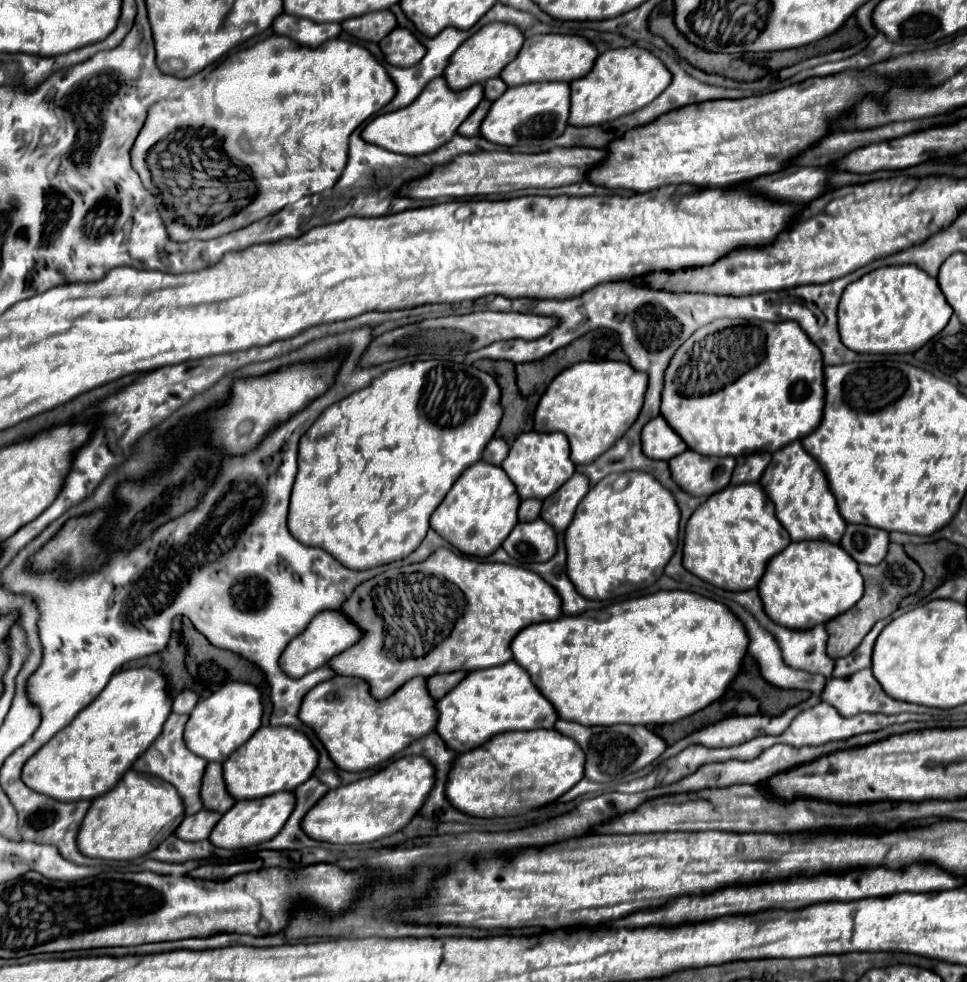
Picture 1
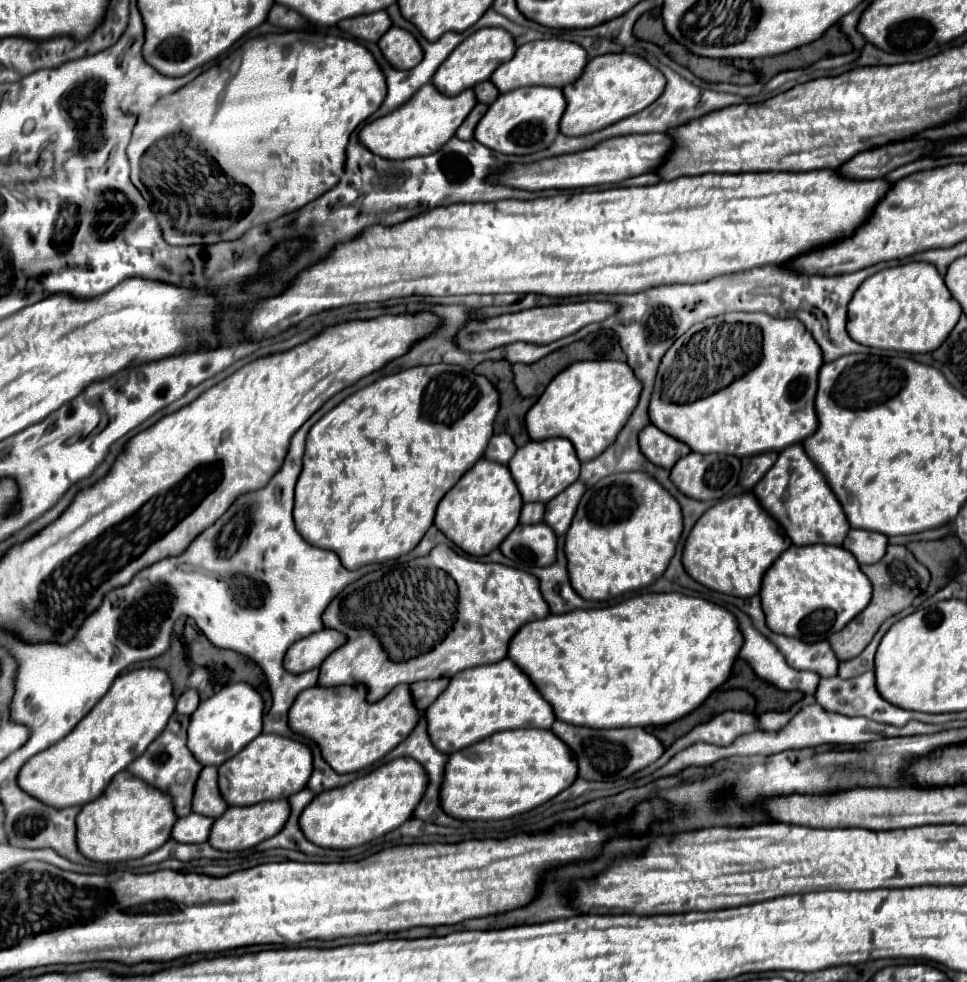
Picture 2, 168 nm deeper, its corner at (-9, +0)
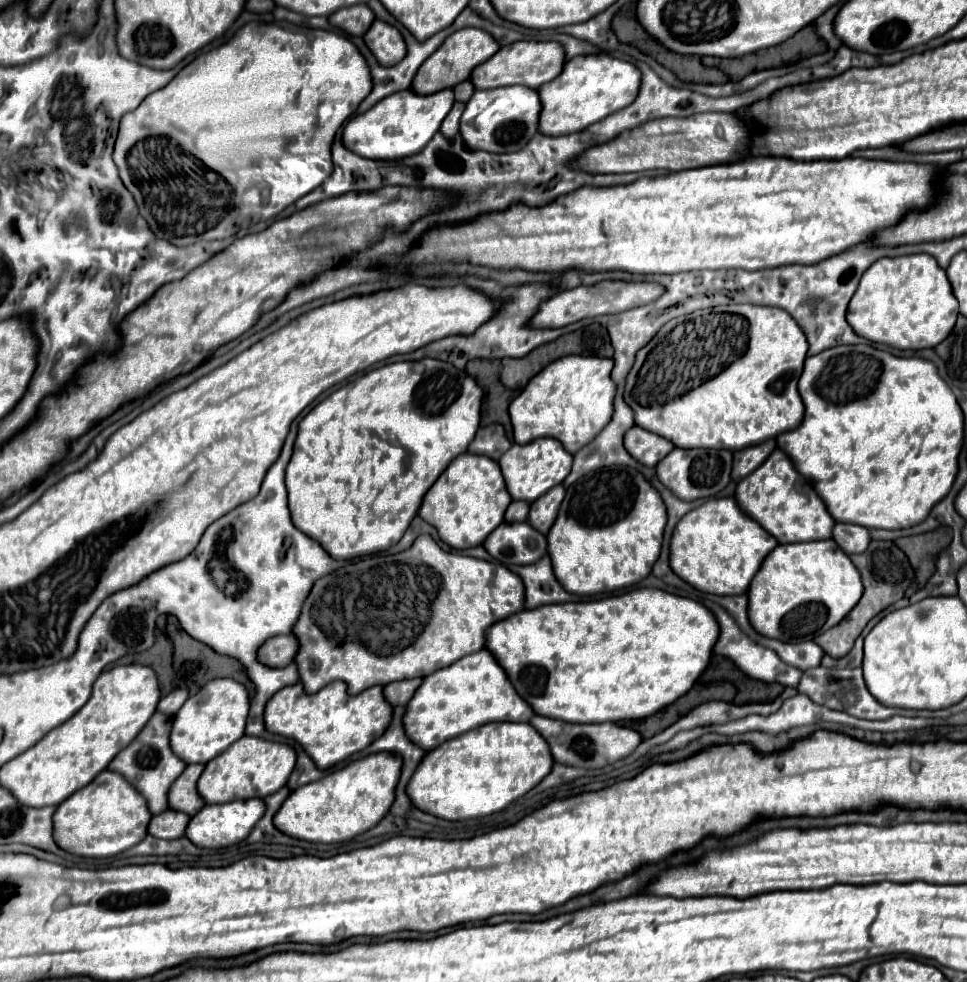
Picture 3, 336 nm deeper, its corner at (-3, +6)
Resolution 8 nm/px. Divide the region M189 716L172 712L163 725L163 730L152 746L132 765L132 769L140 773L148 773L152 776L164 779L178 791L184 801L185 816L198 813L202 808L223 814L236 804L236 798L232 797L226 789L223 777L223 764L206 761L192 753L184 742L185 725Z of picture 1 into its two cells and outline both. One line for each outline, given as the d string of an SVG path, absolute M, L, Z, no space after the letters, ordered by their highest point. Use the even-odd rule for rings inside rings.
M172 712L164 723L161 734L154 740L152 746L148 747L148 750L140 755L140 758L136 759L136 762L131 767L140 773L148 773L152 776L160 777L160 779L164 779L164 781L173 785L184 801L185 816L194 815L204 808L200 790L202 788L203 775L209 762L198 757L186 747L184 731L188 718L189 716L186 716L186 714Z
M208 762L200 794L204 808L220 814L227 813L236 804L236 798L226 789L222 763Z

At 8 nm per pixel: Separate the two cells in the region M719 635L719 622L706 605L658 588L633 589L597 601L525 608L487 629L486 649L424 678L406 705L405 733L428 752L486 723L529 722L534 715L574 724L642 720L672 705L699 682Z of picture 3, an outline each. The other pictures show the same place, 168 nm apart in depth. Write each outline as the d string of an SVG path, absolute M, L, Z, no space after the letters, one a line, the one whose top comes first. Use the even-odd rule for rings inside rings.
M643 587L597 601L525 608L489 627L485 647L536 715L574 724L619 723L651 717L686 695L708 669L719 635L719 622L700 601Z
M482 649L425 677L406 705L403 725L409 740L428 752L486 723L529 722L534 715L535 711L515 691L495 656Z

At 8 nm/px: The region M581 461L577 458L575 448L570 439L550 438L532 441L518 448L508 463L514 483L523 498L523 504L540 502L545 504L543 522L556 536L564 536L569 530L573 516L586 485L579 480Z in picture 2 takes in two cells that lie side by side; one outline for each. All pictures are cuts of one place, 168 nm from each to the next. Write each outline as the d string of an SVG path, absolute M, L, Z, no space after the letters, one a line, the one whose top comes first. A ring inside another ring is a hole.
M550 438L542 441L532 441L518 448L508 463L514 483L523 498L523 504L540 502L546 504L569 485L579 480L581 461L577 458L575 448L570 439Z
M580 480L569 485L565 491L559 493L545 504L543 522L548 525L556 536L564 536L569 530L573 516L582 495L585 494L586 485Z

